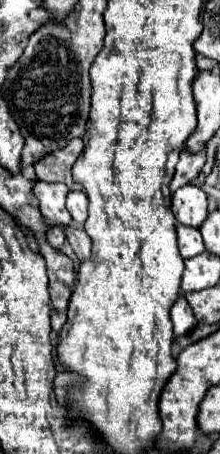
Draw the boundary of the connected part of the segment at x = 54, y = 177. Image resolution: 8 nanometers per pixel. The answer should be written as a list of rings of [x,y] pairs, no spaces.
[[[73,138],[65,148],[43,156],[35,164],[37,180],[43,180],[43,182],[63,182],[63,184],[69,186],[69,190],[81,190],[81,186],[75,184],[73,178],[71,178],[71,166],[79,158],[81,150],[83,150],[83,140],[81,138]]]

